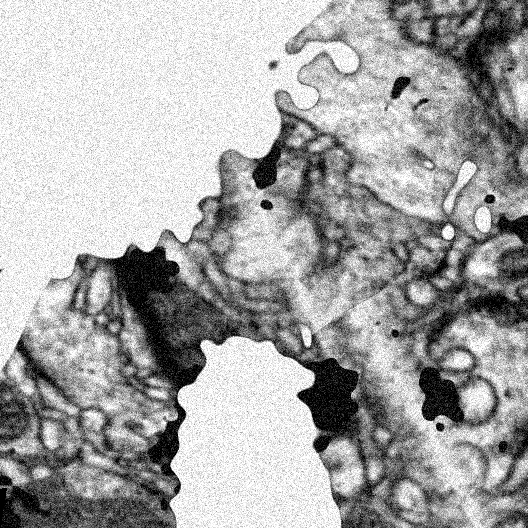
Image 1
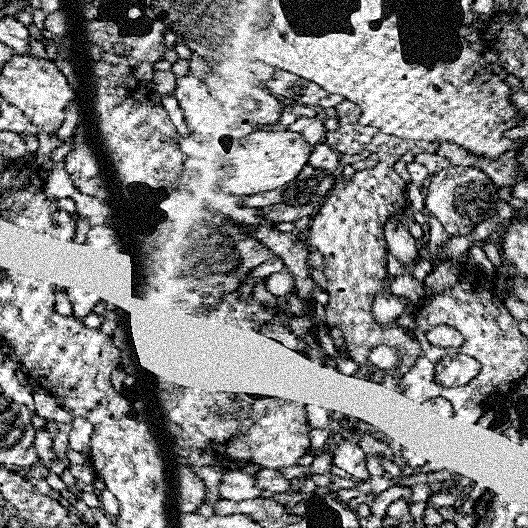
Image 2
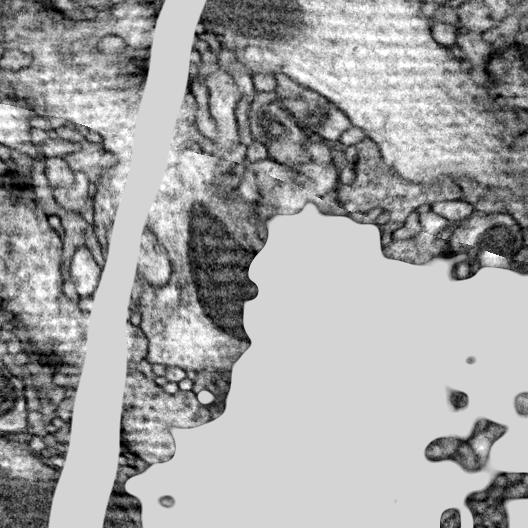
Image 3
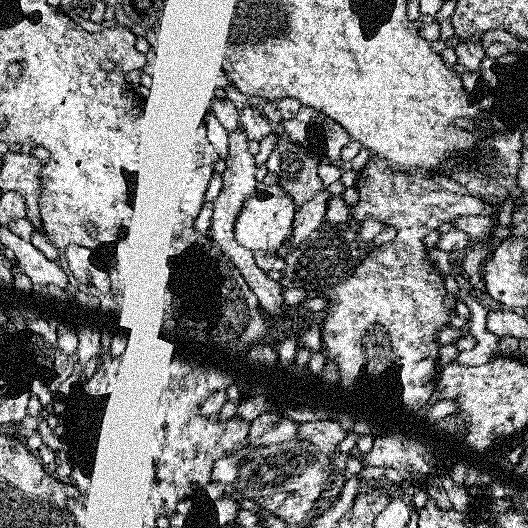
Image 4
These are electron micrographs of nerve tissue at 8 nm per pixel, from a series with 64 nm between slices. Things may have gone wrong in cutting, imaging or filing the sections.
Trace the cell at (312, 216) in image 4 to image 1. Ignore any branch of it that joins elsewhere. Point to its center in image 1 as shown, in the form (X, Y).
(290, 174)

